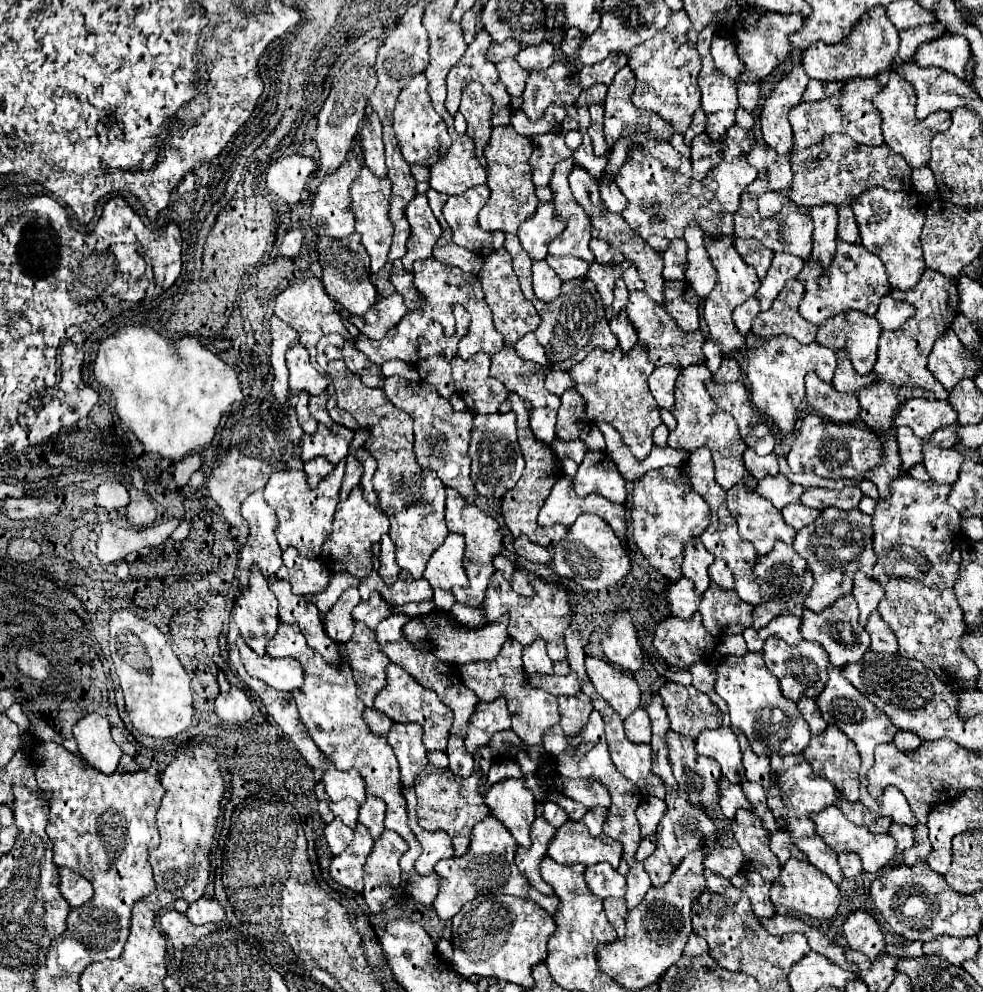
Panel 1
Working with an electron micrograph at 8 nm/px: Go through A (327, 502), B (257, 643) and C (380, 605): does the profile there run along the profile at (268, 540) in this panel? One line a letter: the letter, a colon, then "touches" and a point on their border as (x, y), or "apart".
A: touches (276, 517)
B: touches (249, 576)
C: apart

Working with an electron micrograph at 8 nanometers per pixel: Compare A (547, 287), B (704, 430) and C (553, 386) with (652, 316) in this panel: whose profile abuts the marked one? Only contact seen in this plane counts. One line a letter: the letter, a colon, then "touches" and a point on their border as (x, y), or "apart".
A: apart
B: touches (693, 364)
C: apart

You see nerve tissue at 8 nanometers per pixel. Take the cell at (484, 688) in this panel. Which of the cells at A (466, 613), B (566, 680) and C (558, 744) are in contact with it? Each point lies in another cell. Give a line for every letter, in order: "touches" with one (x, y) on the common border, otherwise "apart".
A: apart
B: touches (540, 687)
C: touches (547, 732)

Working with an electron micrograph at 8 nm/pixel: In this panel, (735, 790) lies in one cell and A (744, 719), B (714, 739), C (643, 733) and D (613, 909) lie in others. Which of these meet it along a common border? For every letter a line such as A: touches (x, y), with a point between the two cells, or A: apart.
A: apart
B: touches (731, 781)
C: apart
D: apart

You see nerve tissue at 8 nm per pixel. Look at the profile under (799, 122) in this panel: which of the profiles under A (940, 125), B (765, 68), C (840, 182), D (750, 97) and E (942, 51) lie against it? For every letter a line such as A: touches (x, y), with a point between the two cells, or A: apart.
A: touches (879, 113)
B: apart
C: touches (842, 133)
D: apart
E: apart

